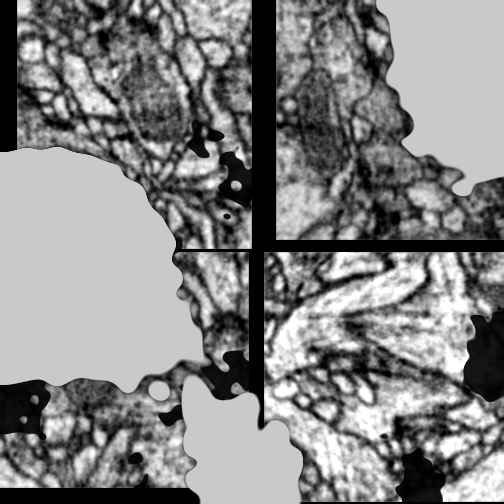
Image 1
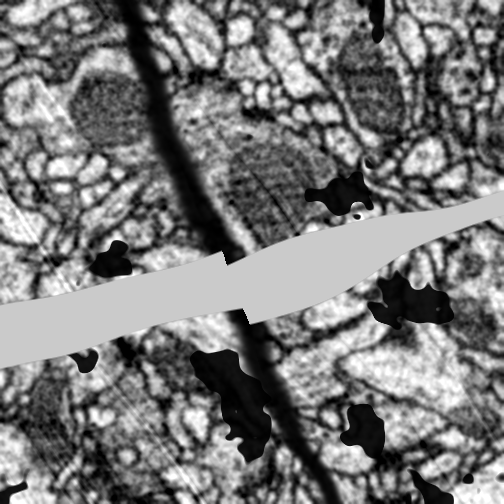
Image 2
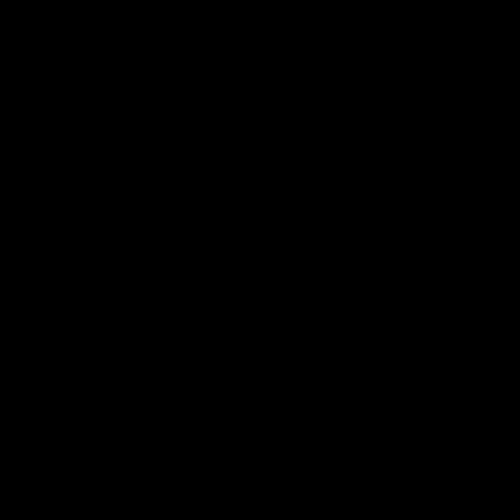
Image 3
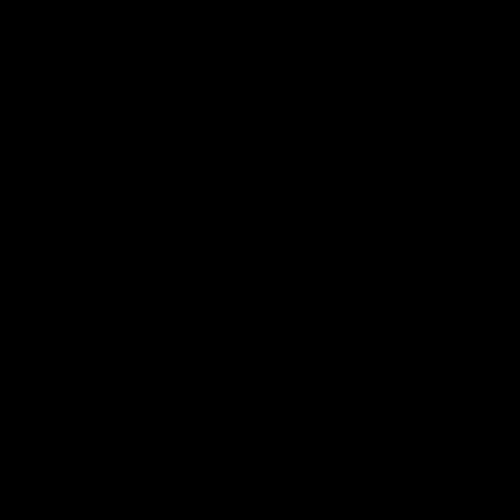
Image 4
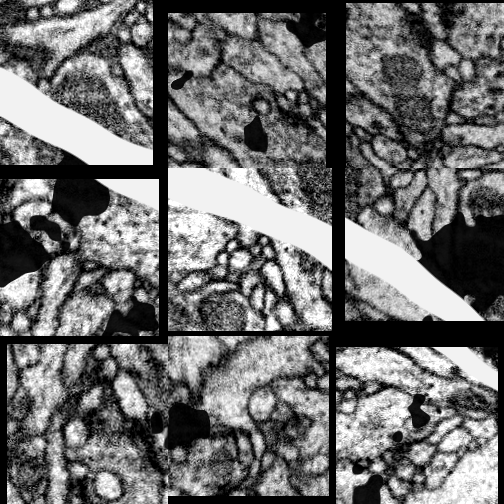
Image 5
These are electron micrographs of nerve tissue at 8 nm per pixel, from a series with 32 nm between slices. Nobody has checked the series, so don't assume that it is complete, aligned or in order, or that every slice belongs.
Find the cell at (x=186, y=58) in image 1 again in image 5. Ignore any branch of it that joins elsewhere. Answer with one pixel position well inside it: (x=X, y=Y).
(x=443, y=56)

